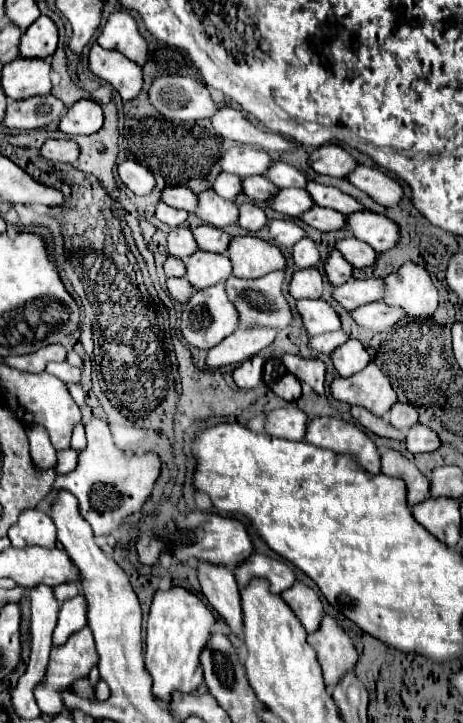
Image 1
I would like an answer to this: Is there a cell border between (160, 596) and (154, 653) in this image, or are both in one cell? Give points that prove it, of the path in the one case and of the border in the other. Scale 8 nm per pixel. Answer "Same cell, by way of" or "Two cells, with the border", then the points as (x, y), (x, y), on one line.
Same cell, by way of (160, 625)

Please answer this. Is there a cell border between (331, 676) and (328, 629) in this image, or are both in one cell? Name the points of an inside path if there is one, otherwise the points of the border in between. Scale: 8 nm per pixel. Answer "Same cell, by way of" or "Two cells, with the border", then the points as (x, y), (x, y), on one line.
Same cell, by way of (337, 653)

